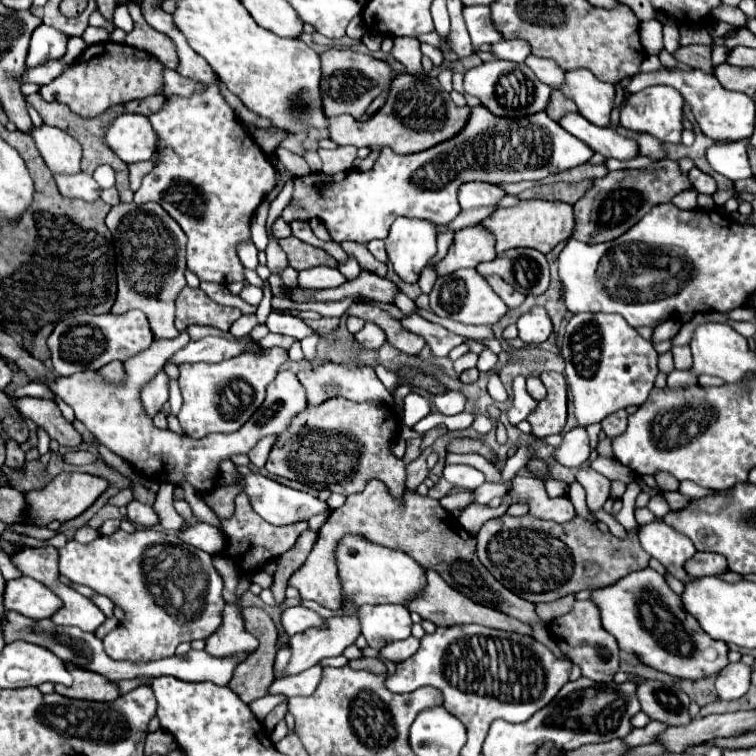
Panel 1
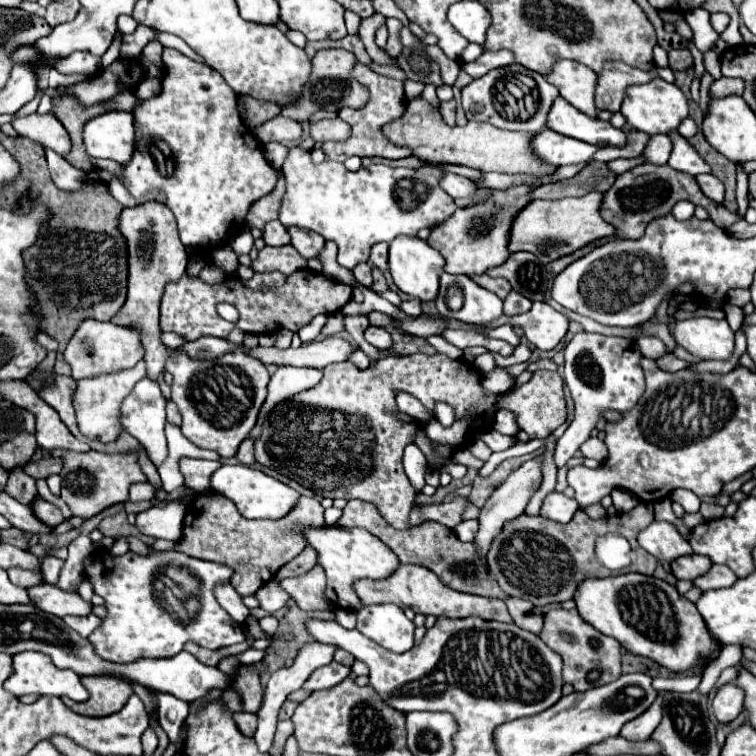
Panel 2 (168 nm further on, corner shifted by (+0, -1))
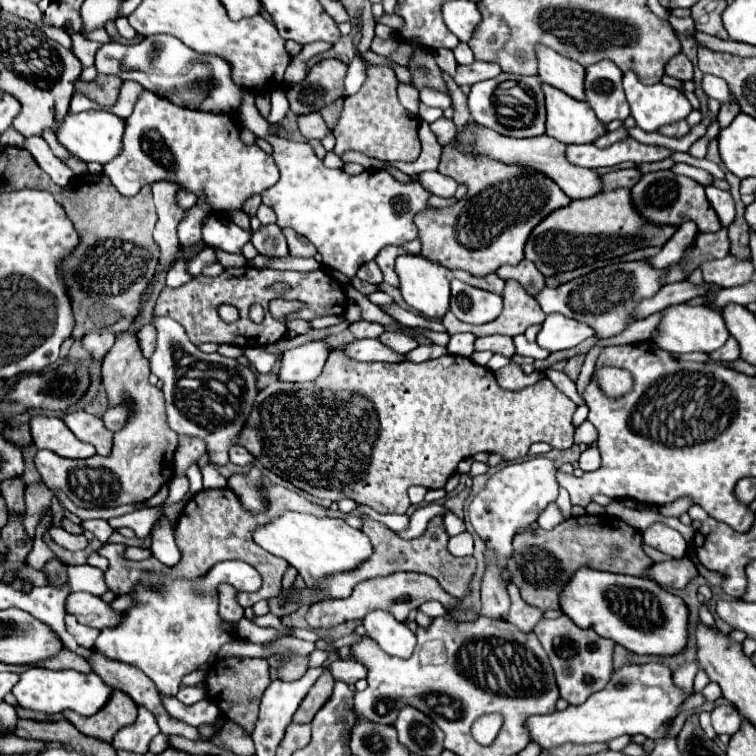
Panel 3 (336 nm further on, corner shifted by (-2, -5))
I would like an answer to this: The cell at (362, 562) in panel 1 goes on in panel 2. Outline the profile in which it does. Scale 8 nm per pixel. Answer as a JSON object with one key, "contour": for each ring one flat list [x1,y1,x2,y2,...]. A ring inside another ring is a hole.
{"contour":[[323,525,323,527,303,527,301,535,307,541,307,545,315,549,317,563,323,567,323,571,327,575,325,597,343,609,357,609,359,607,359,599,353,591,353,581,357,581,361,577,363,579,389,577,399,565,397,555,393,555,393,551,389,551,381,539,377,539,375,535,371,535,365,529,347,529,347,527]]}

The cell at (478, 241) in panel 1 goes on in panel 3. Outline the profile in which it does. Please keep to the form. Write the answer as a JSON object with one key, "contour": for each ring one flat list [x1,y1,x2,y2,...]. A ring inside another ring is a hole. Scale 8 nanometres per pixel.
{"contour":[[453,141,443,147,439,173,465,183,469,187,467,195,455,207,419,213,415,225,423,243,421,255,451,271,463,269,483,277,495,273,503,265,517,265,523,259,523,245,531,229,551,211,571,203,571,199,539,171,463,153]]}

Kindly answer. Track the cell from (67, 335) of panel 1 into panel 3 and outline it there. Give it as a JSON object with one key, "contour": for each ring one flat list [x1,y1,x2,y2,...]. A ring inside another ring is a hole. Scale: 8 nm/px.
{"contour":[[89,333,81,339,83,349,87,349,95,361,103,361,103,357,107,355,107,351,111,351,113,343,115,343,115,335,113,333]]}

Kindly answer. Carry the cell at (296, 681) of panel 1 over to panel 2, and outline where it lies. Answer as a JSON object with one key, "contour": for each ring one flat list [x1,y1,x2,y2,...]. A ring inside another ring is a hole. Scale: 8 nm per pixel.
{"contour":[[331,661,325,667,319,667,317,671,313,671,313,675,307,679,307,683,303,685,309,691,317,691,317,689,331,689,335,685,339,685,343,679,347,679,351,673,351,667,345,667,337,661]]}

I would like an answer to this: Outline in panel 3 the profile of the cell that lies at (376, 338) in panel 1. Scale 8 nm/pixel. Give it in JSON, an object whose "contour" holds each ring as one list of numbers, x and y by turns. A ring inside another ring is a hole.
{"contour":[[387,329,383,335,379,335,379,341,381,341,385,347,389,347,391,351,401,353,401,355,409,353,411,349,415,349,415,347,419,345,415,337,411,337,411,335,405,333,405,331,399,331,399,329]]}

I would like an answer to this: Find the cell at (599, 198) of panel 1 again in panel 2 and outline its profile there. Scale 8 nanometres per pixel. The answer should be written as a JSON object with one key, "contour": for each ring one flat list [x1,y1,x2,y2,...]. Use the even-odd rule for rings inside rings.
{"contour":[[643,163,643,165,639,165,631,171,625,171,623,175,617,177,615,185,603,197,601,215,605,217,605,221,613,223,619,237,639,239,645,233,645,227,649,225,649,221,663,217,663,215,669,215,677,201,691,201,699,207,705,207,711,215,711,221,721,229,727,229,735,221,741,219,737,213,733,215,723,205,715,205,709,197,705,197,693,175,675,171,669,165,659,167,659,165,651,165,651,163]]}

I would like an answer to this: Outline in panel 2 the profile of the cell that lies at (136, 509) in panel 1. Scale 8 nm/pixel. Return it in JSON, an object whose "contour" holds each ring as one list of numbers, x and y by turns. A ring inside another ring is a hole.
{"contour":[[171,501,161,507,151,507,137,515,137,529,143,535,155,539,179,539,181,523,185,517,185,505,181,501]]}

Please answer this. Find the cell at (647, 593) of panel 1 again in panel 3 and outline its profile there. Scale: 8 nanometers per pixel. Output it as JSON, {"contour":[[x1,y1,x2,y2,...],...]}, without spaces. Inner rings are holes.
{"contour":[[583,567,565,585,561,609,581,629,593,629,637,655,675,657,687,647,689,609,685,601,647,577,627,577]]}

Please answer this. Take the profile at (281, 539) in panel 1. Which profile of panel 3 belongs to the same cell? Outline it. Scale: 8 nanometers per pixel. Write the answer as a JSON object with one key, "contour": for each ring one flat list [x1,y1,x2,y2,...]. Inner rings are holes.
{"contour":[[269,485,267,487,269,495,271,495,271,507,265,513,253,515,247,513,237,495,231,489,203,489,201,493,193,495,193,499,185,505,181,519,177,521,177,529,175,529,175,543,181,551,181,559,175,567,171,567,171,575,183,575,187,579,195,579,205,575,215,563,219,561,227,561,227,559,239,559,249,563,251,567,255,567,263,579,263,585,259,591,255,593,237,593,237,601,241,607,251,607,261,599,269,599,279,595,281,591,281,577,287,571,289,563,285,559,273,557,271,553,267,553,265,549,261,549,255,541,253,541,253,531,257,527,261,527,263,523,269,523,271,519,277,519,279,515,283,515,283,511,299,511,299,513,311,513,315,517,325,517,327,515,327,507,323,503,311,501,295,491,289,491,285,487,279,485]]}

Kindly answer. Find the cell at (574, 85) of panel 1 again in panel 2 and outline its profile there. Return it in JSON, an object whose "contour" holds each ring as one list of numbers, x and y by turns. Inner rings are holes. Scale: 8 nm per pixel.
{"contour":[[557,61,545,79,559,89,559,95,567,99,573,107,583,111,585,115,597,115,593,87,597,83,597,75,575,61]]}

